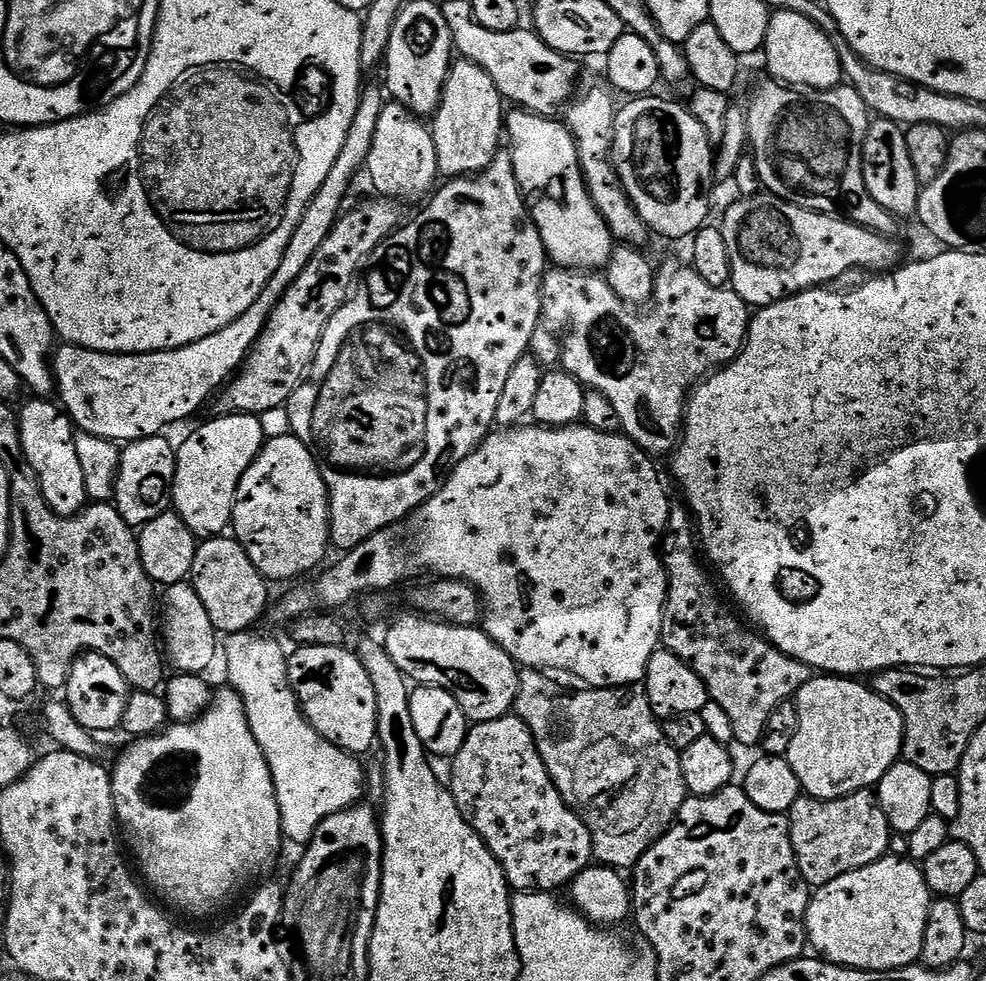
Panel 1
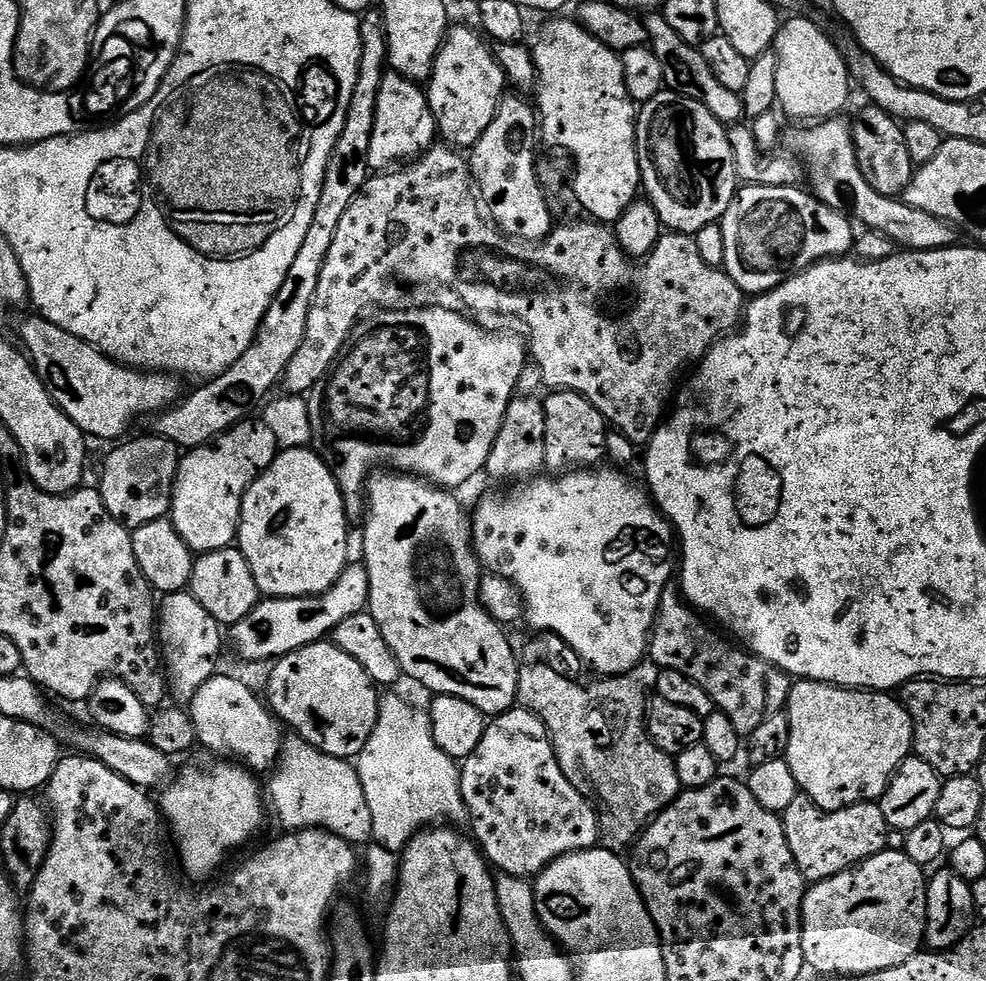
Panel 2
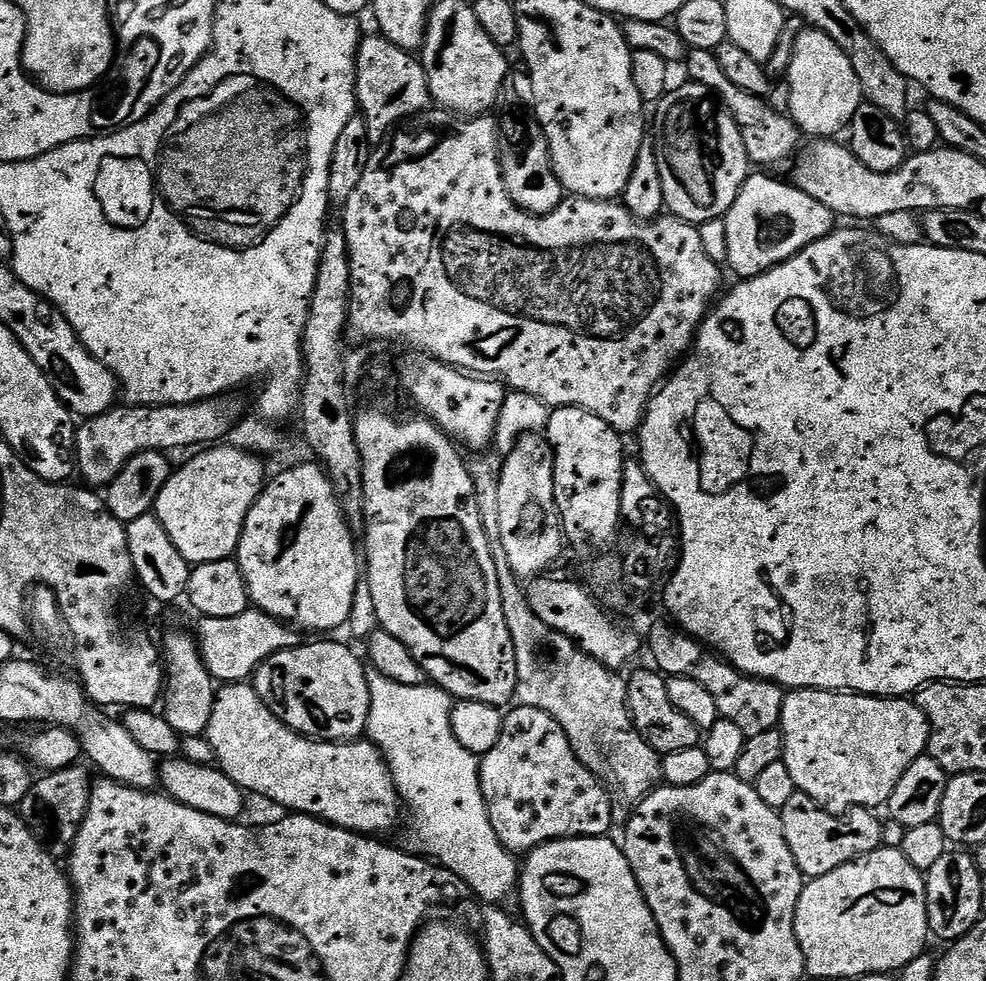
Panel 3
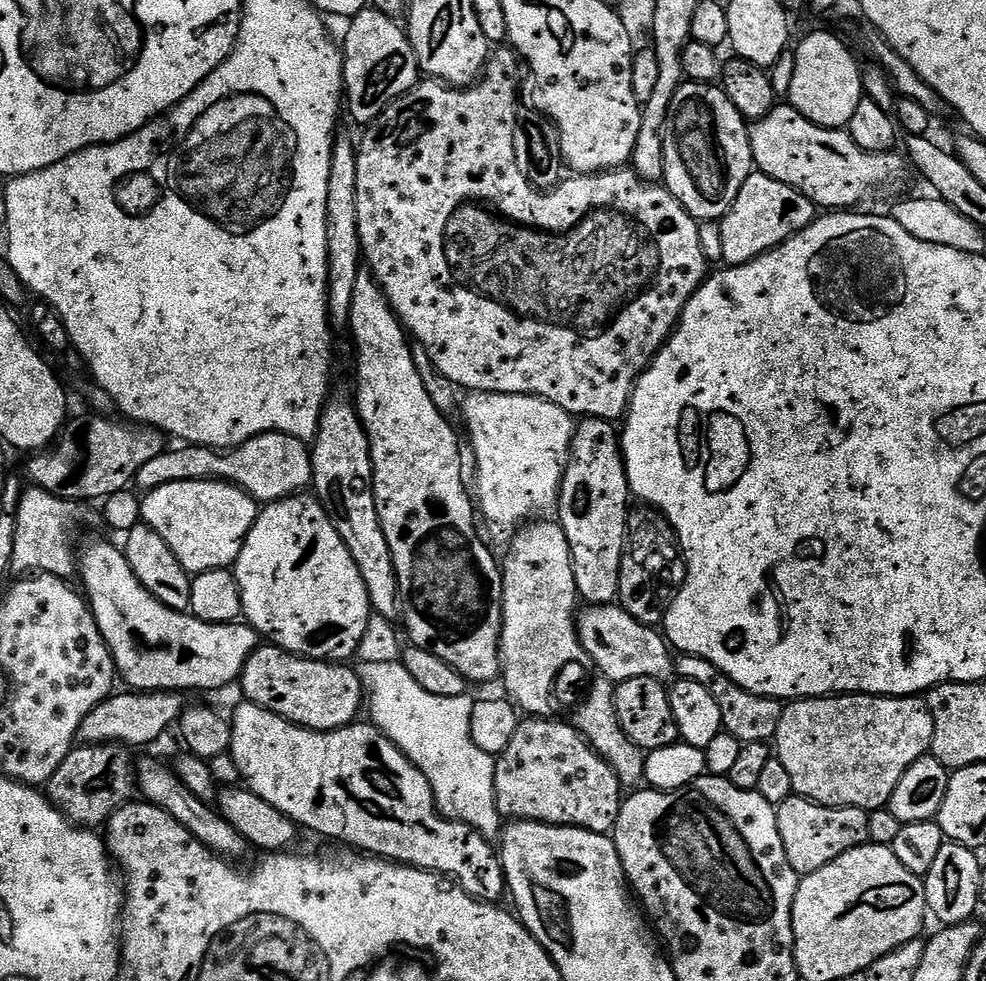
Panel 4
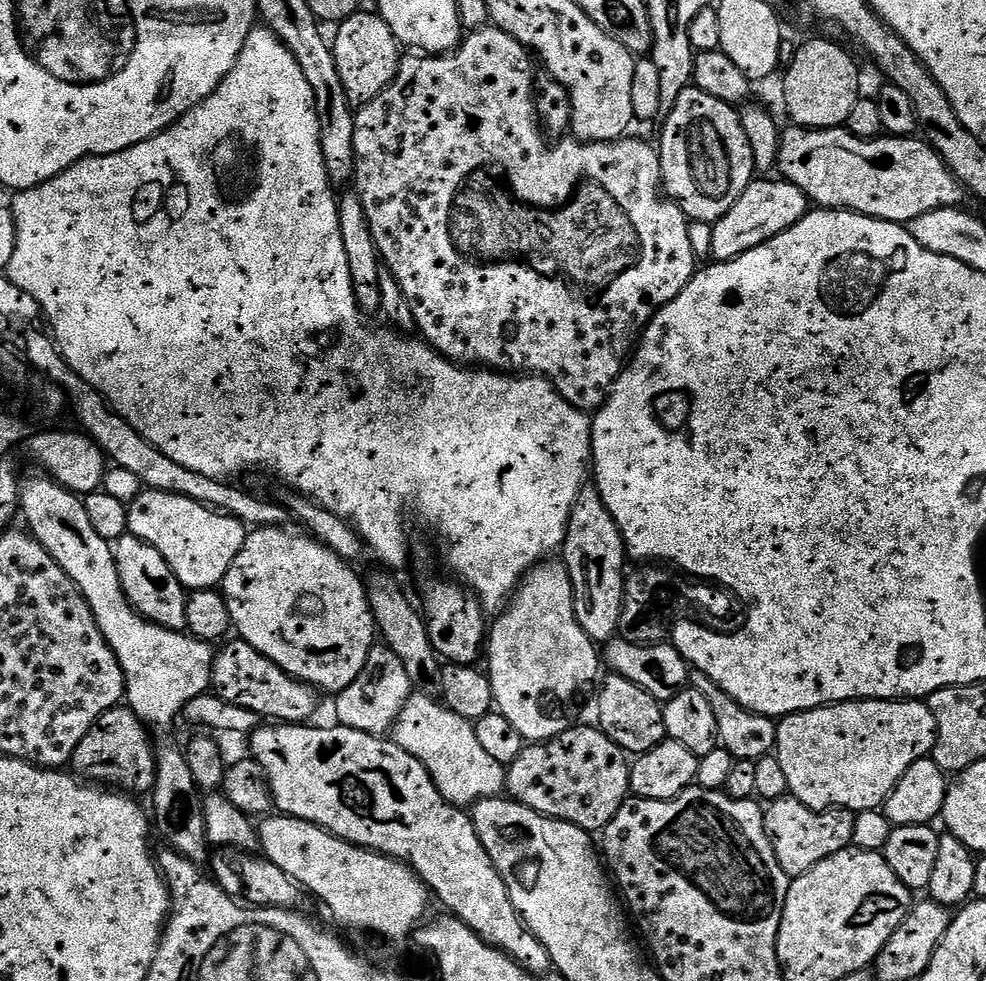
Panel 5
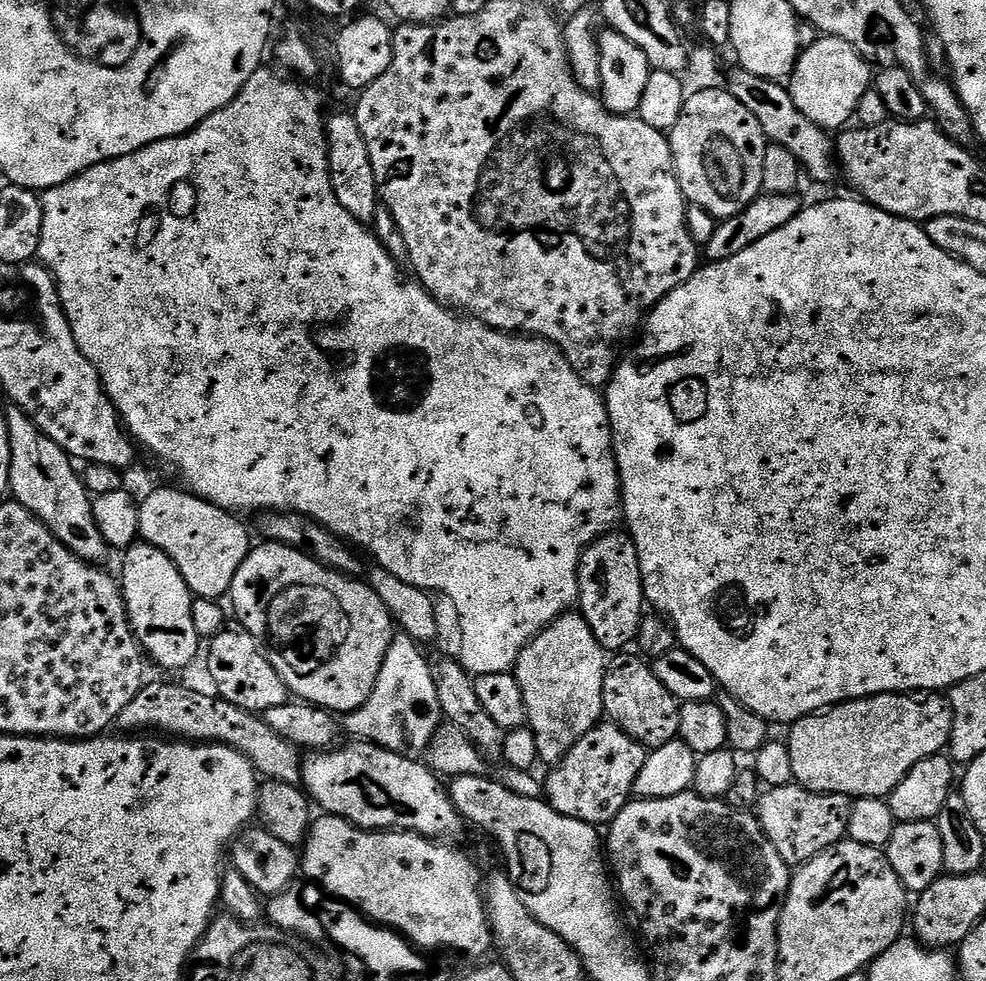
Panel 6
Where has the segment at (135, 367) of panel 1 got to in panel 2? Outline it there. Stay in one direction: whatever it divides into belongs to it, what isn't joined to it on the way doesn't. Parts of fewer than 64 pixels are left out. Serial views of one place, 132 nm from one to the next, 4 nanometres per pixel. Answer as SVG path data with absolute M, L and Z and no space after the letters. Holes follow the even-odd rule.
M39 314L31 315L20 324L19 343L26 349L32 369L40 375L52 401L89 437L119 441L139 416L159 414L181 399L181 381L175 375L118 364L82 342L82 338L66 334L62 326L54 326Z

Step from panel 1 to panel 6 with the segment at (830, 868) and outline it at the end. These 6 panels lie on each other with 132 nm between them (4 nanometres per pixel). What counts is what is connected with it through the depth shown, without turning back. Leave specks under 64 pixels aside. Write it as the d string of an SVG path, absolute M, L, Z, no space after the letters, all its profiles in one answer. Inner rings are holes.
M793 782L786 786L768 788L761 795L754 815L760 821L766 838L778 850L789 866L799 866L813 860L828 848L833 848L848 834L853 797L829 792L811 792Z

